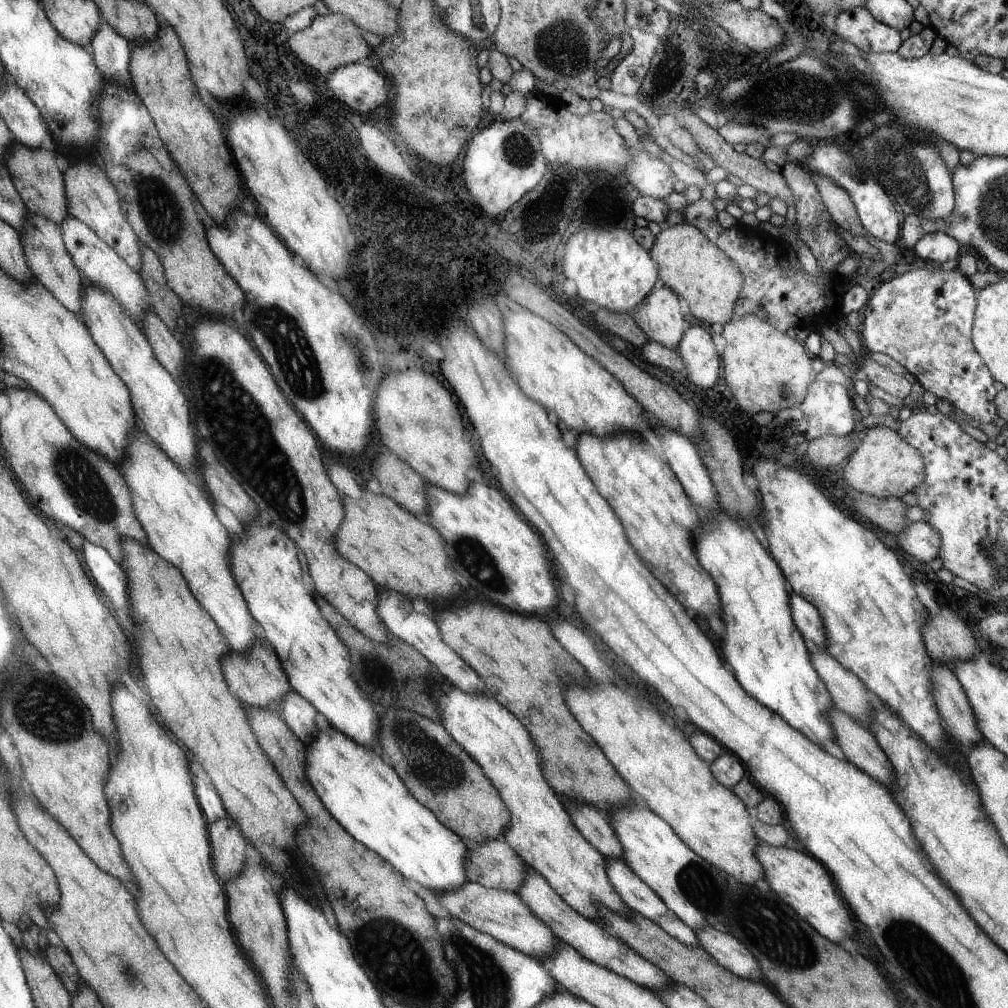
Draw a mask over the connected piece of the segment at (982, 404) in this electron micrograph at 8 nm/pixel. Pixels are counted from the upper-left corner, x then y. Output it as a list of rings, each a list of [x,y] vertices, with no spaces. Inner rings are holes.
[[[930,261],[917,265],[912,272],[906,272],[889,283],[880,283],[872,288],[867,303],[860,311],[862,332],[858,333],[867,353],[888,354],[916,376],[924,390],[934,394],[938,400],[951,402],[957,411],[971,419],[993,423],[999,415],[995,405],[997,391],[994,377],[976,352],[971,339],[976,307],[976,292],[969,279],[958,271],[945,271],[940,264]]]

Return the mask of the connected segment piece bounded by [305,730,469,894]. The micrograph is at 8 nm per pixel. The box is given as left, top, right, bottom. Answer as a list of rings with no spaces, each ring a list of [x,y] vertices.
[[[340,730],[318,732],[312,742],[306,744],[306,750],[306,776],[310,776],[310,782],[314,784],[314,788],[318,788],[322,804],[326,804],[334,820],[366,845],[366,848],[377,852],[378,856],[386,859],[402,876],[415,880],[421,890],[428,888],[435,894],[436,891],[447,891],[468,881],[465,873],[466,855],[469,855],[468,844],[453,830],[446,828],[436,814],[409,791],[401,775],[391,765],[386,764],[379,753],[350,736],[344,736]]]

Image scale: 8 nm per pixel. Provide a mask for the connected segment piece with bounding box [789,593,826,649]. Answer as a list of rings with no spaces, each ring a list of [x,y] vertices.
[[[791,593],[793,620],[808,642],[810,648],[825,649],[826,633],[820,613],[799,594]]]

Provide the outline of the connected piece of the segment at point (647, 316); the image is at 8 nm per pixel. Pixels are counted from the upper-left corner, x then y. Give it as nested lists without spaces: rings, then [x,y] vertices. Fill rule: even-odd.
[[[666,285],[650,291],[630,314],[650,341],[673,349],[681,343],[682,335],[691,325],[682,316],[677,293]]]

